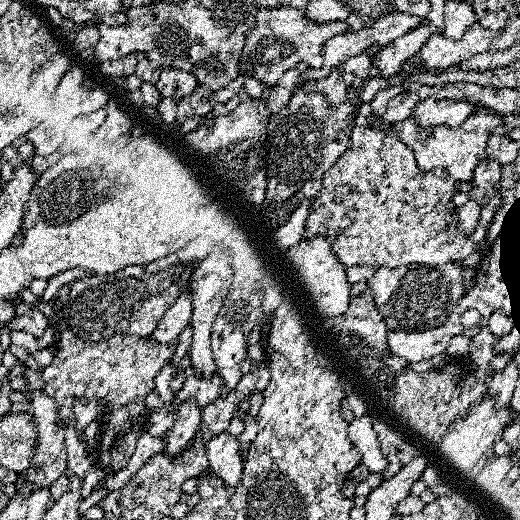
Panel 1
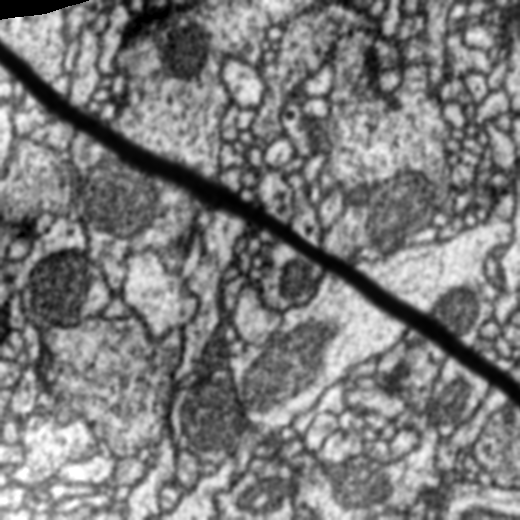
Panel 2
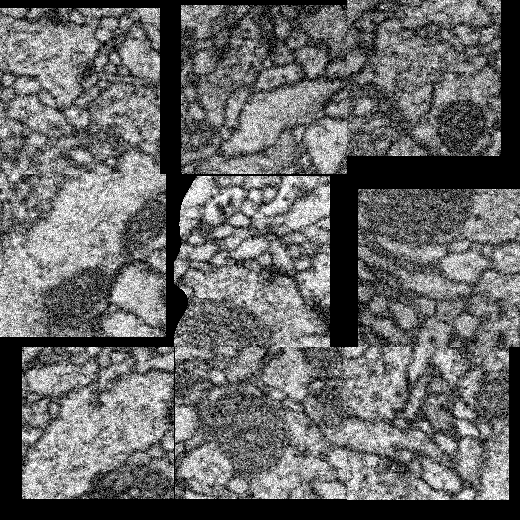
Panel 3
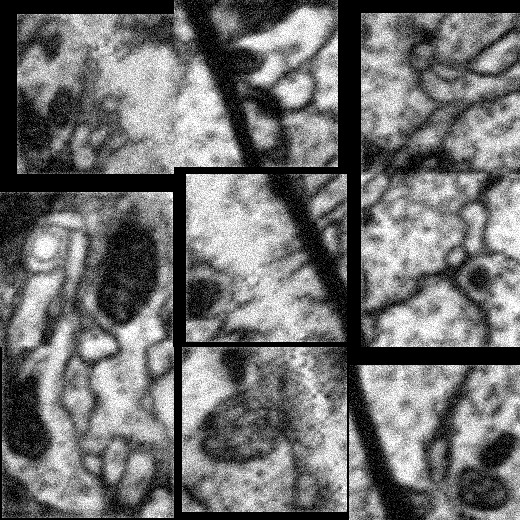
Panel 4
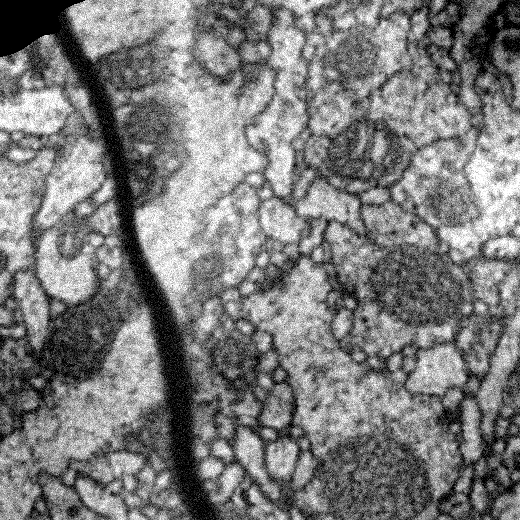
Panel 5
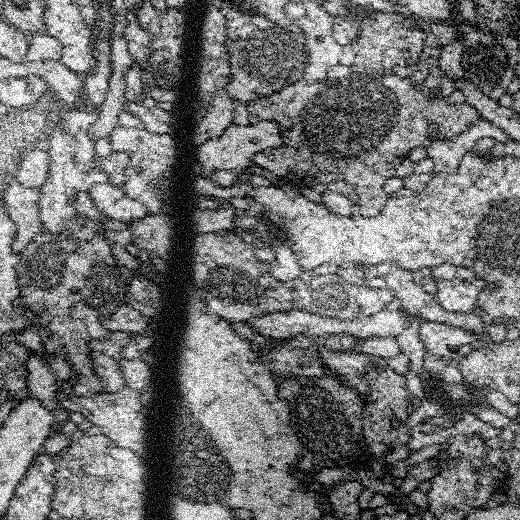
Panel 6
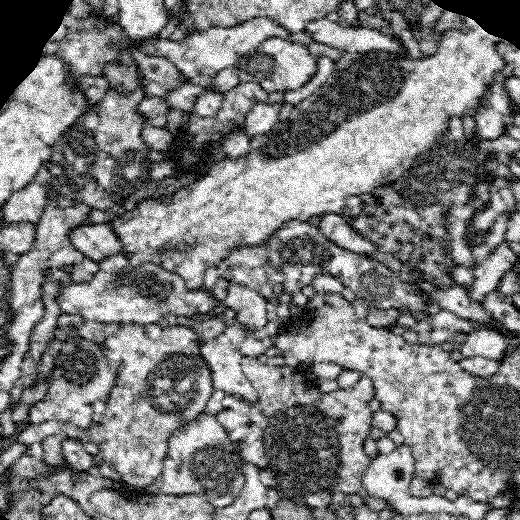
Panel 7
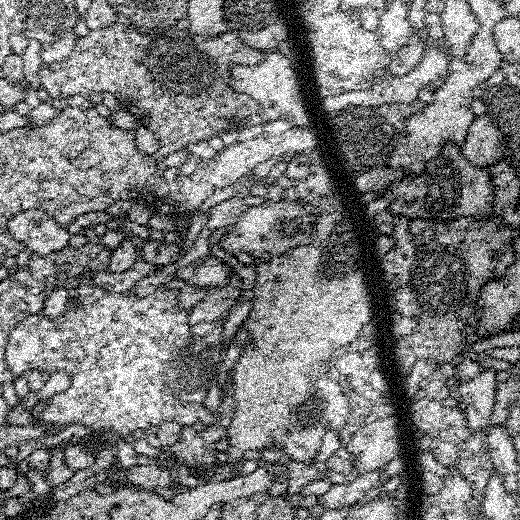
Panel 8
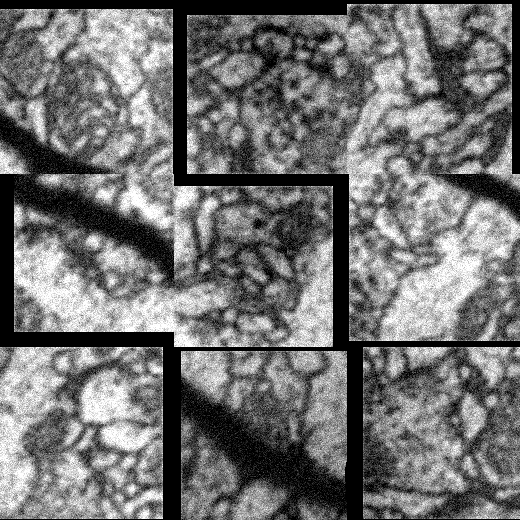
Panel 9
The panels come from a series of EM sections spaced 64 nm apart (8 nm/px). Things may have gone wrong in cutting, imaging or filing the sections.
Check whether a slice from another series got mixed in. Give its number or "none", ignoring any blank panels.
4

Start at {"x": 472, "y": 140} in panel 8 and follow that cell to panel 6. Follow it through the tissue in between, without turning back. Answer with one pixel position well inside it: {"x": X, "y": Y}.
{"x": 33, "y": 168}

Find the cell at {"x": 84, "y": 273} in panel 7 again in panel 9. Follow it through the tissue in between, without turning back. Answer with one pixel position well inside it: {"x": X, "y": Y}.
{"x": 400, "y": 168}

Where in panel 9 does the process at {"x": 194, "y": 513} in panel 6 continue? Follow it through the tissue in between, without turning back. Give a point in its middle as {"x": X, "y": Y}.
{"x": 124, "y": 437}

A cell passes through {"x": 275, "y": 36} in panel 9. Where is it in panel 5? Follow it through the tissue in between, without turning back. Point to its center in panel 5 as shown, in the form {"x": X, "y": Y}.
{"x": 278, "y": 407}

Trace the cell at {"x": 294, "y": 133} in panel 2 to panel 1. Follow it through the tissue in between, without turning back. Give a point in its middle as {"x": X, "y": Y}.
{"x": 181, "y": 433}

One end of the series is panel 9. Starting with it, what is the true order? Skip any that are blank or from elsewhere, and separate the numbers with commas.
9, 3, 5, 7, 6, 1, 2, 8

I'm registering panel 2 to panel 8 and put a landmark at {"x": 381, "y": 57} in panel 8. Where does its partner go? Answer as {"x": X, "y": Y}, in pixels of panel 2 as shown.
{"x": 130, "y": 452}

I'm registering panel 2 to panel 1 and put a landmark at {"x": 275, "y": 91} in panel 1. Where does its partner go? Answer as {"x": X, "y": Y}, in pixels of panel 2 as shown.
{"x": 246, "y": 461}

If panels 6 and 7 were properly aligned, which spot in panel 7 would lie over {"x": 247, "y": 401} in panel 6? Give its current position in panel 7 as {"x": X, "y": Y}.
{"x": 369, "y": 160}

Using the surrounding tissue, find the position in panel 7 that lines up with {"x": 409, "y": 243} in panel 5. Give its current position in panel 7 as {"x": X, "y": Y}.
{"x": 260, "y": 439}

